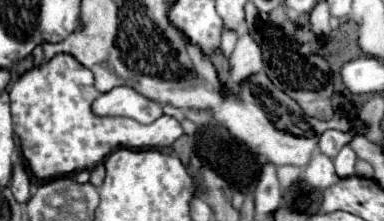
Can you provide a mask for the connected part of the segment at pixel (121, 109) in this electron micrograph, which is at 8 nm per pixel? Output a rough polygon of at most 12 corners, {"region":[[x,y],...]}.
{"region":[[129,86],[101,94],[97,116],[127,116],[151,124],[163,116],[161,104]]}

